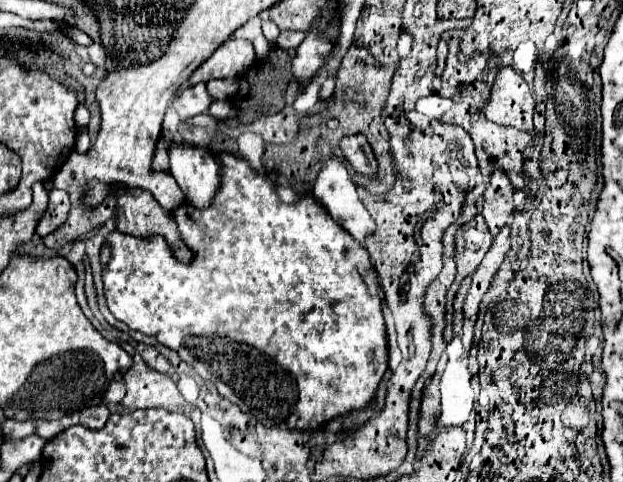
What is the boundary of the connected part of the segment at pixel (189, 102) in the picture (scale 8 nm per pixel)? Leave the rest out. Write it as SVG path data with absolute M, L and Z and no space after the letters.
M196 84L196 86L182 86L178 96L172 102L172 108L180 114L182 120L192 118L196 114L208 112L210 104L214 102L214 98L208 94L206 84Z

